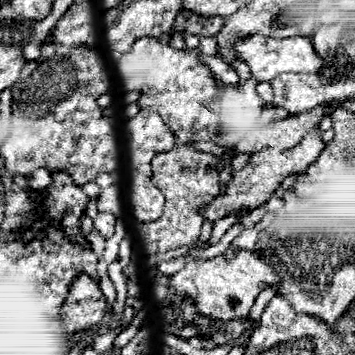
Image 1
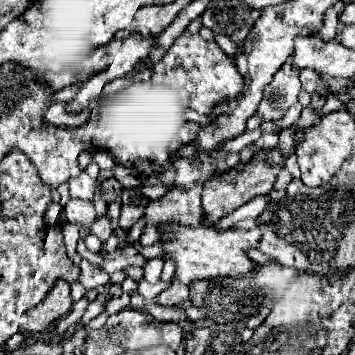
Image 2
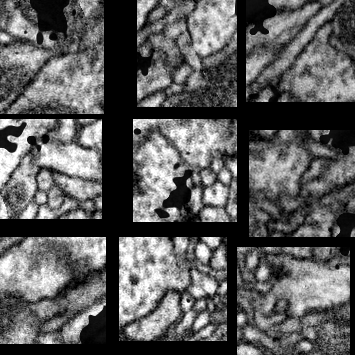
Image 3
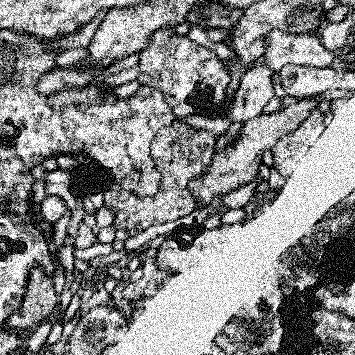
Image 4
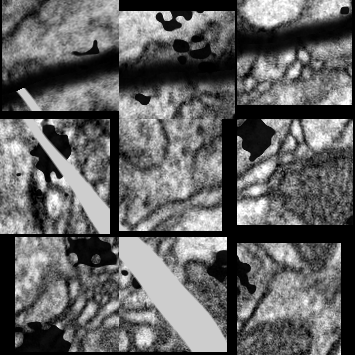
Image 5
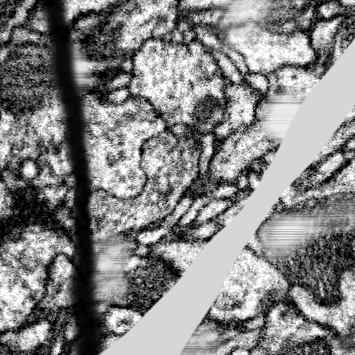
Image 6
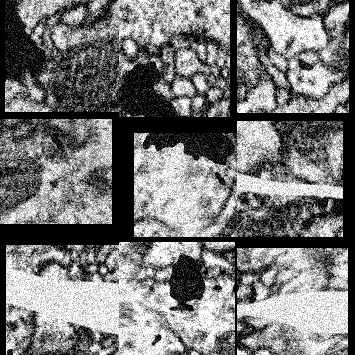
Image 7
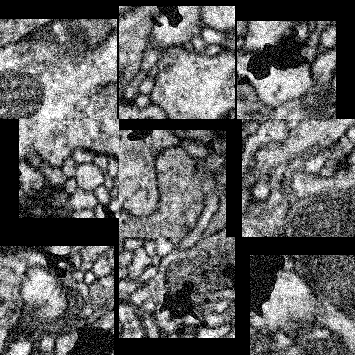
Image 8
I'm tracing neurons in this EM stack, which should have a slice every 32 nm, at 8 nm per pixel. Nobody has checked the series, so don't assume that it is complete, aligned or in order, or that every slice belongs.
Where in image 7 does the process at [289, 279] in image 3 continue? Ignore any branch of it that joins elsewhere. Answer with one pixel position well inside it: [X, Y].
[239, 140]

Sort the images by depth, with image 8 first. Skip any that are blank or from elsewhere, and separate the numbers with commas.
8, 7, 6, 1, 4, 5, 2, 3

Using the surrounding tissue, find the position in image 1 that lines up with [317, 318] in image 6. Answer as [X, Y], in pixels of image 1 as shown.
[306, 313]

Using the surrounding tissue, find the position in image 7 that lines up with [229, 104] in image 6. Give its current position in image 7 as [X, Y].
[253, 81]

